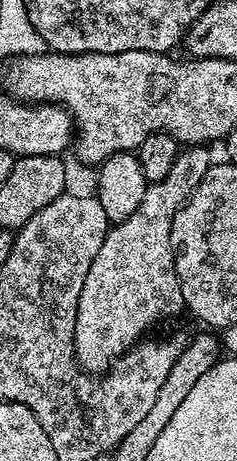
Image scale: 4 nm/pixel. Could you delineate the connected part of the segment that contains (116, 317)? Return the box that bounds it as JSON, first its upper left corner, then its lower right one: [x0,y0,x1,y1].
[75,147,213,375]

